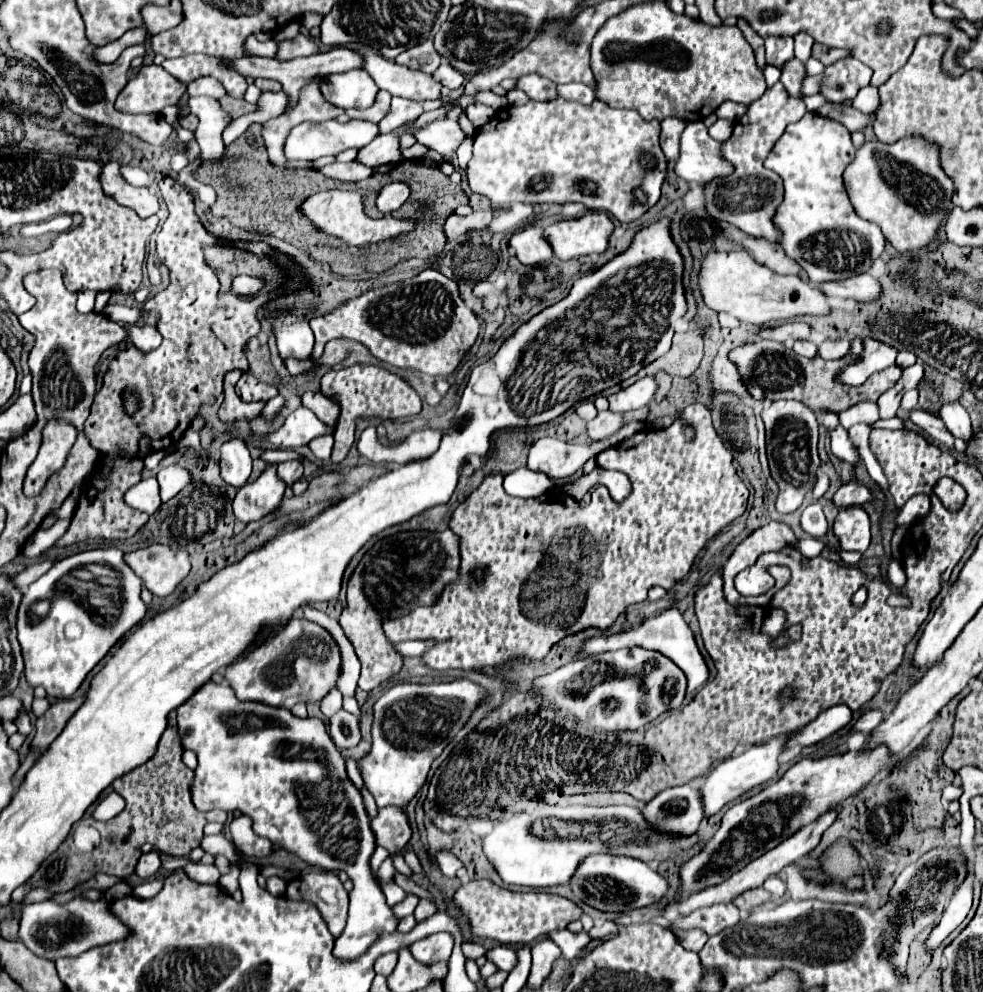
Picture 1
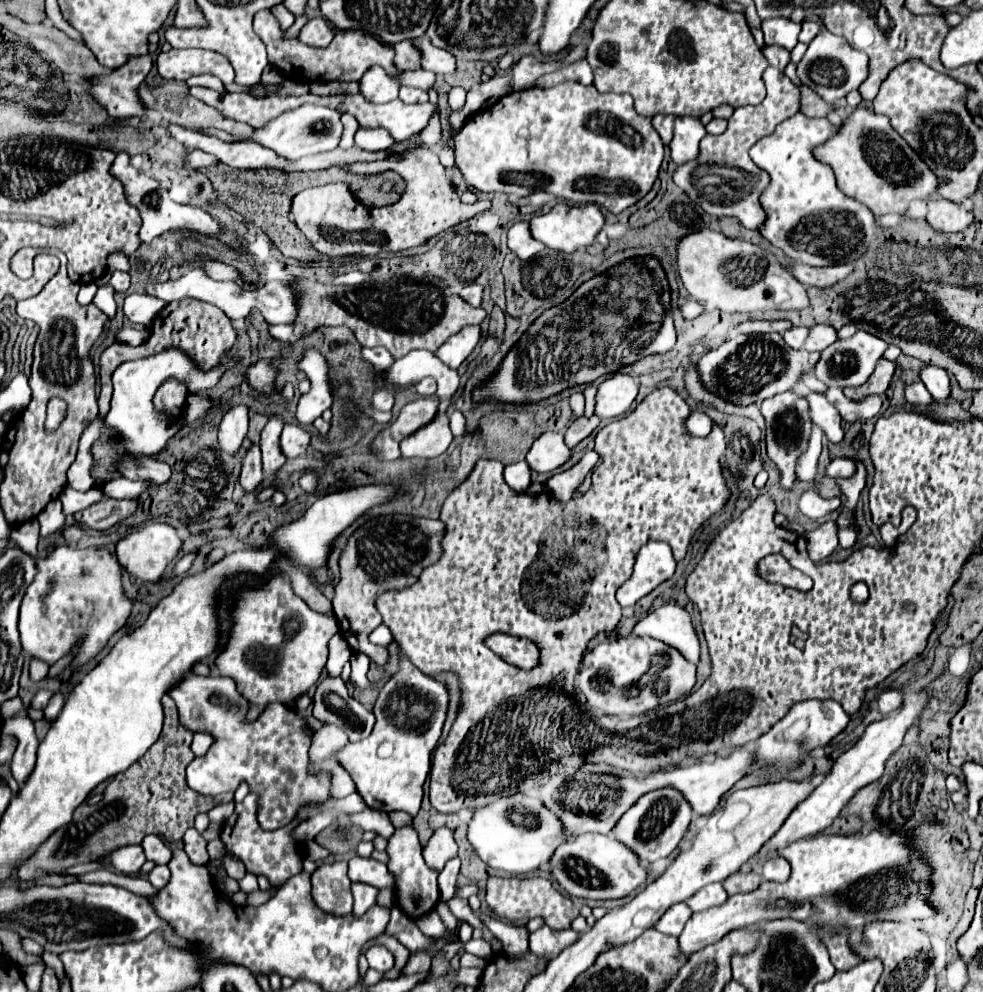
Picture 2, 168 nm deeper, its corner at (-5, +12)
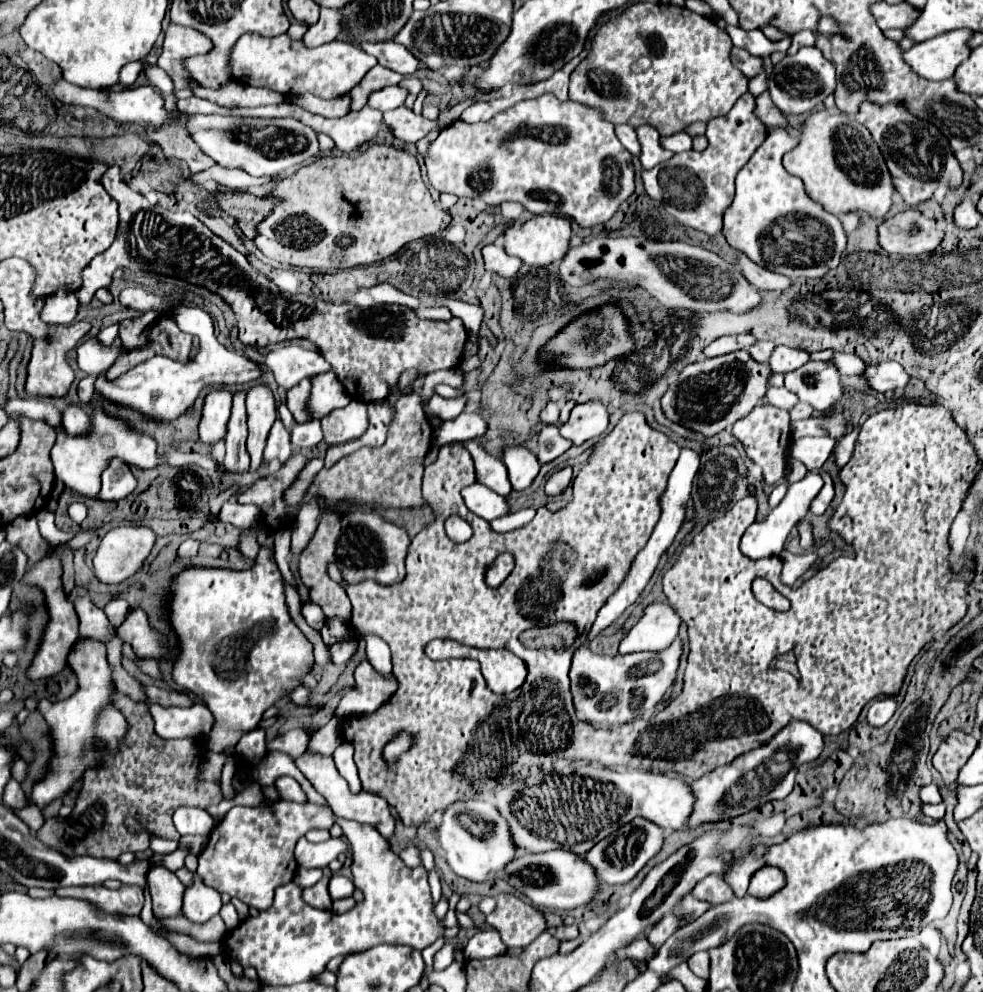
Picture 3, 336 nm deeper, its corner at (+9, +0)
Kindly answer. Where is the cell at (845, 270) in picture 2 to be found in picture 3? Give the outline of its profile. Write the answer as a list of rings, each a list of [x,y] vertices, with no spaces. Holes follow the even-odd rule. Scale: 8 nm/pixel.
[[[737,254],[737,266],[741,268],[741,274],[747,278],[747,282],[759,290],[787,290],[791,286],[791,280],[787,276],[769,272],[767,268],[753,264],[743,254]]]

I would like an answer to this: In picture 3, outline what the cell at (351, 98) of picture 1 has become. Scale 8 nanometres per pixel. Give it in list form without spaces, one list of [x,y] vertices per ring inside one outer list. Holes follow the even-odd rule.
[[[389,86],[383,88],[381,92],[373,92],[373,96],[369,98],[369,106],[385,112],[385,110],[395,110],[399,106],[403,106],[405,98],[407,98],[407,90],[401,86]]]

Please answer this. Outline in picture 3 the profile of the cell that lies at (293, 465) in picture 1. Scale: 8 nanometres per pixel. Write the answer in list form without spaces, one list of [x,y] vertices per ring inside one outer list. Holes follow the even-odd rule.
[[[281,418],[275,420],[269,438],[267,438],[267,448],[265,448],[265,460],[267,462],[285,462],[291,456],[293,448],[291,448],[291,440],[289,440],[289,432],[283,426]]]

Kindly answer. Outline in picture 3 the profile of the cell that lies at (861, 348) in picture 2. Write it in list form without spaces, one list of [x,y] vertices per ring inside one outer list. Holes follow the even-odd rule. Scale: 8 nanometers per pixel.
[[[807,362],[785,374],[785,388],[815,410],[829,410],[843,394],[839,372],[831,362]]]

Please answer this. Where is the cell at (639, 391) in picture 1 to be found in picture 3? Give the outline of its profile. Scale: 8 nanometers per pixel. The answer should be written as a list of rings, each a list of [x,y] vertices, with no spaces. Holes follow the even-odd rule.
[[[601,402],[577,404],[565,424],[561,424],[559,432],[565,440],[571,440],[573,446],[581,446],[583,442],[597,438],[605,432],[609,424],[609,412]]]

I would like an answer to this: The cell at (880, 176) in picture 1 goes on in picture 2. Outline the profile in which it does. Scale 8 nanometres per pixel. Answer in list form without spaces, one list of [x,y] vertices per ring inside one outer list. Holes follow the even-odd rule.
[[[857,108],[845,120],[839,136],[833,136],[831,142],[815,148],[815,156],[831,164],[839,188],[847,196],[869,206],[875,216],[905,214],[911,200],[929,200],[939,188],[939,178],[935,172],[891,128],[889,120],[885,116],[867,112],[865,108]]]

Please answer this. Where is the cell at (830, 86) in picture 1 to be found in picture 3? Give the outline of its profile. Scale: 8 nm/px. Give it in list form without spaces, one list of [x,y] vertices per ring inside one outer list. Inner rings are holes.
[[[801,48],[793,56],[785,56],[781,62],[773,66],[773,74],[769,76],[769,94],[773,104],[783,114],[803,114],[813,112],[815,108],[821,108],[821,102],[833,94],[833,88],[837,84],[835,68],[829,64],[829,60],[823,58],[819,48]]]

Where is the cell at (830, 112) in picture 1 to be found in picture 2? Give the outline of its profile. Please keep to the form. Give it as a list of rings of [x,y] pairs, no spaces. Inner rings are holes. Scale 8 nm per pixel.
[[[801,86],[801,110],[807,116],[827,116],[835,108],[823,98],[819,98],[815,92],[811,92],[811,88]]]

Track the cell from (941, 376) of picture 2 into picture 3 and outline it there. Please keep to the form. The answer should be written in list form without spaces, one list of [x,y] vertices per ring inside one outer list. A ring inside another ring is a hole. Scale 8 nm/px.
[[[879,362],[875,370],[869,366],[863,372],[865,382],[875,392],[887,392],[887,390],[903,390],[909,382],[909,374],[897,364],[897,362]]]

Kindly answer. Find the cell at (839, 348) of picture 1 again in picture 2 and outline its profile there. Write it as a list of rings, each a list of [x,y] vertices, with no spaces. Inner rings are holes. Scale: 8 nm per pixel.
[[[817,324],[811,328],[811,334],[809,334],[803,348],[807,352],[823,352],[835,340],[837,340],[837,330],[831,324]]]

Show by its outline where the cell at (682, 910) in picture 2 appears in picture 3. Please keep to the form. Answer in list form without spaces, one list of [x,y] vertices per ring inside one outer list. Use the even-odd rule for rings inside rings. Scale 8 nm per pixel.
[[[647,938],[633,940],[633,944],[629,944],[625,948],[625,954],[631,960],[649,960],[649,942],[647,942]]]

